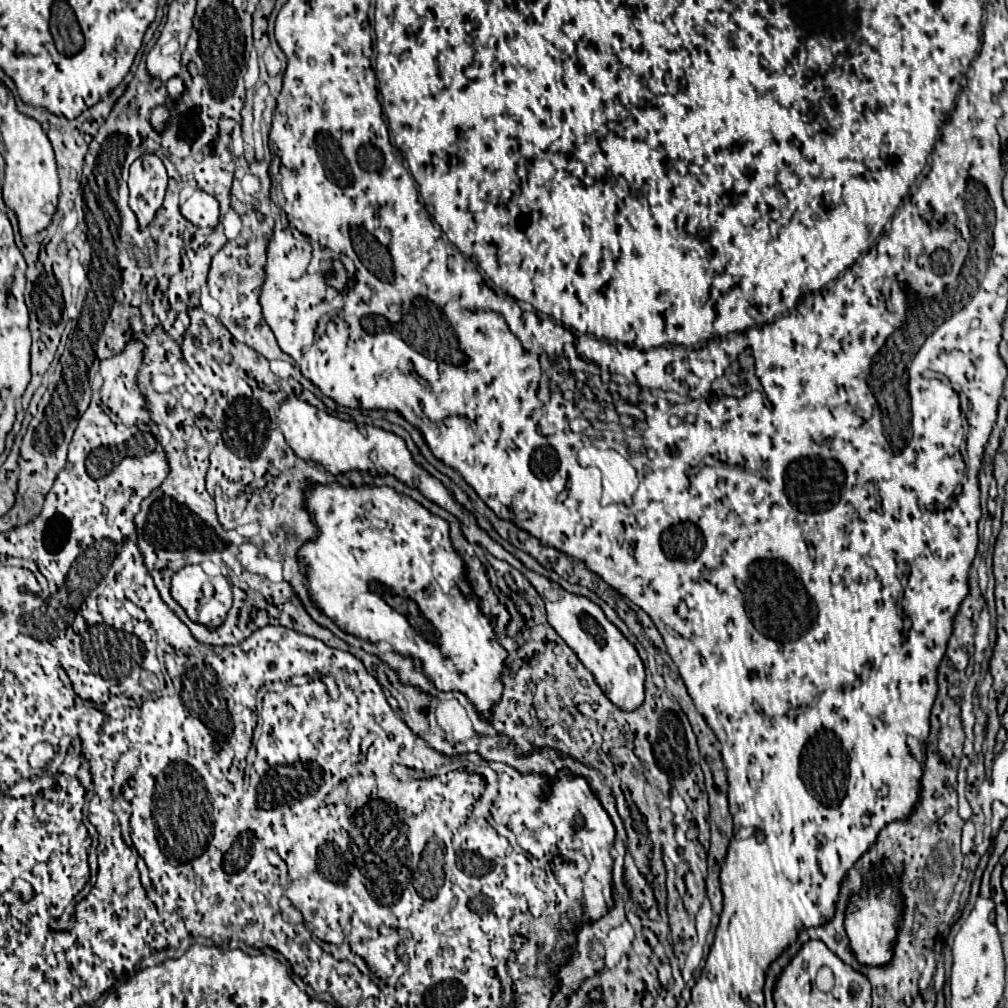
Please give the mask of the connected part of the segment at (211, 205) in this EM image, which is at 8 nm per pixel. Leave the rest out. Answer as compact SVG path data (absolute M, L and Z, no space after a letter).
M194 190L194 194L180 206L180 212L186 220L200 228L214 228L218 224L218 200L202 190Z

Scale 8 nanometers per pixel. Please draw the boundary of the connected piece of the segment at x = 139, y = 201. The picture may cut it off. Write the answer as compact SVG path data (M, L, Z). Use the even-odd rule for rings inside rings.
M144 154L130 166L130 208L142 230L154 220L156 210L162 206L166 184L166 168L156 154Z

